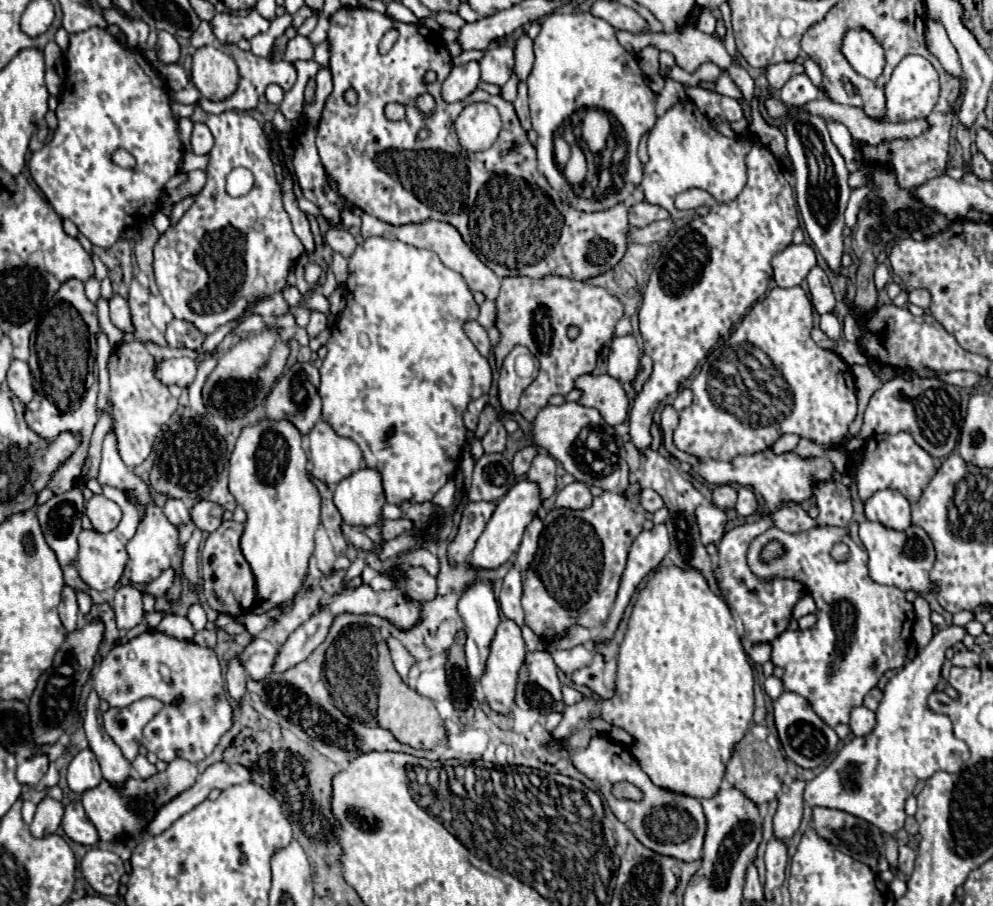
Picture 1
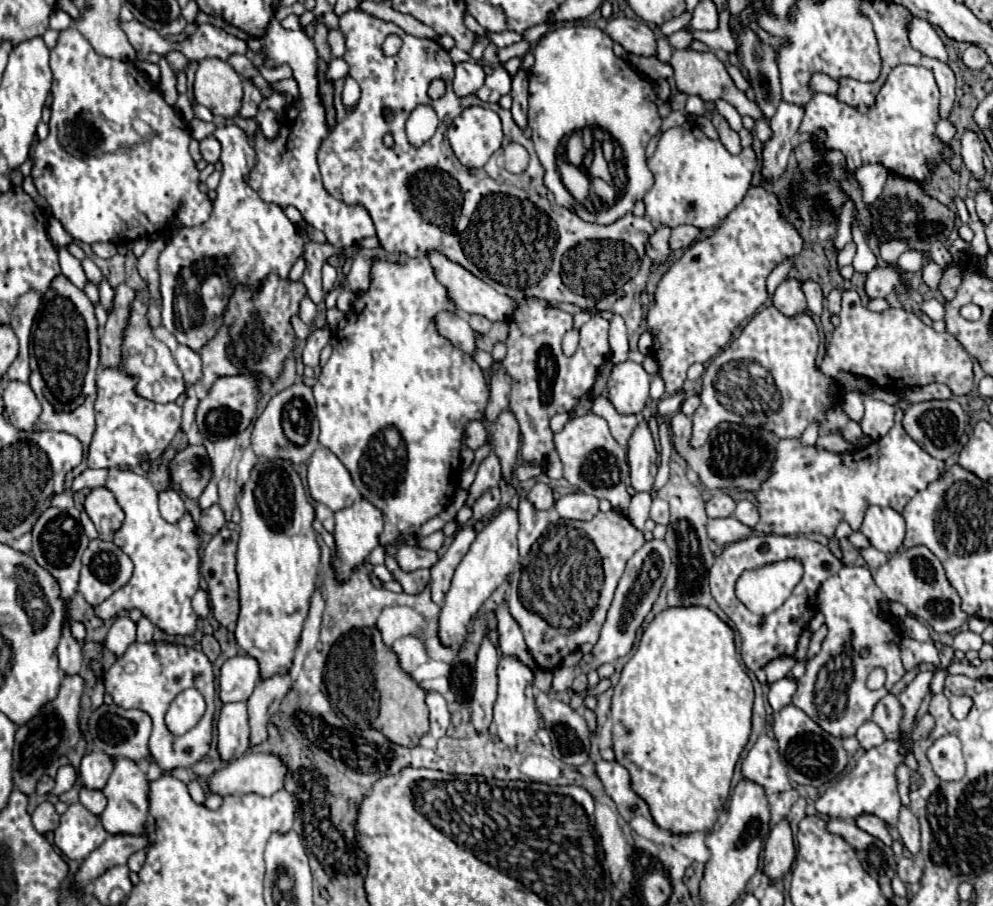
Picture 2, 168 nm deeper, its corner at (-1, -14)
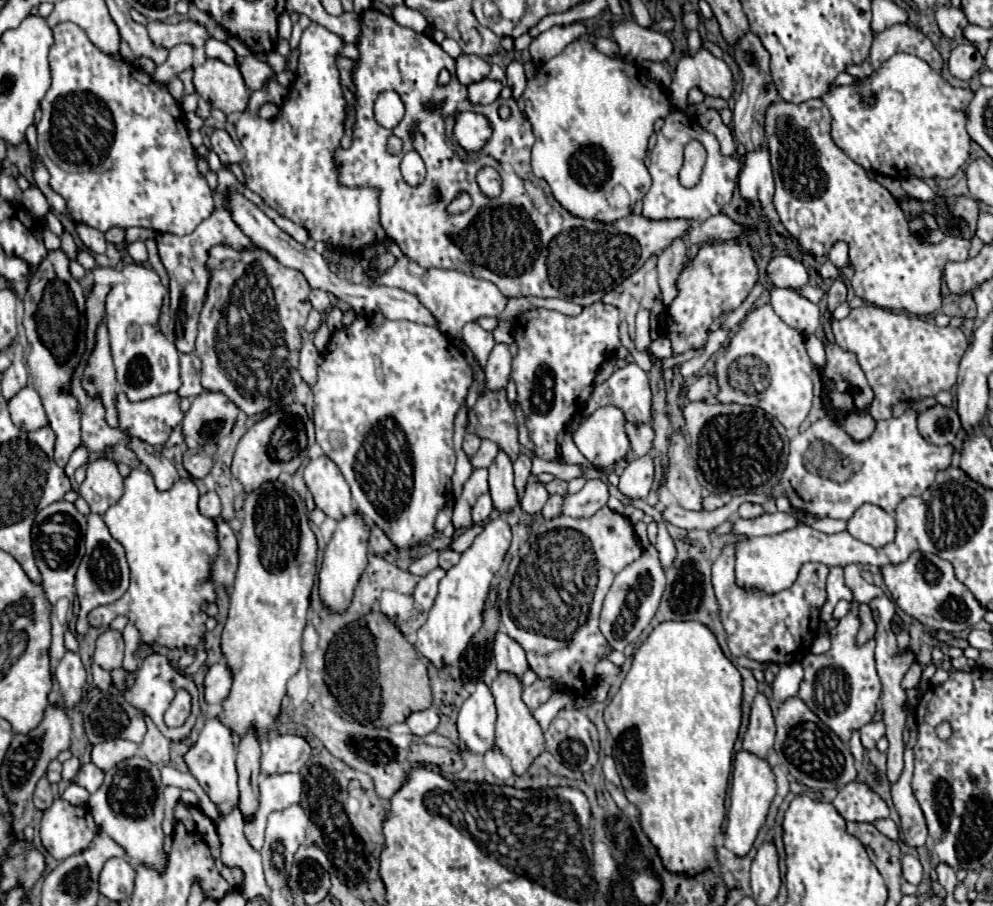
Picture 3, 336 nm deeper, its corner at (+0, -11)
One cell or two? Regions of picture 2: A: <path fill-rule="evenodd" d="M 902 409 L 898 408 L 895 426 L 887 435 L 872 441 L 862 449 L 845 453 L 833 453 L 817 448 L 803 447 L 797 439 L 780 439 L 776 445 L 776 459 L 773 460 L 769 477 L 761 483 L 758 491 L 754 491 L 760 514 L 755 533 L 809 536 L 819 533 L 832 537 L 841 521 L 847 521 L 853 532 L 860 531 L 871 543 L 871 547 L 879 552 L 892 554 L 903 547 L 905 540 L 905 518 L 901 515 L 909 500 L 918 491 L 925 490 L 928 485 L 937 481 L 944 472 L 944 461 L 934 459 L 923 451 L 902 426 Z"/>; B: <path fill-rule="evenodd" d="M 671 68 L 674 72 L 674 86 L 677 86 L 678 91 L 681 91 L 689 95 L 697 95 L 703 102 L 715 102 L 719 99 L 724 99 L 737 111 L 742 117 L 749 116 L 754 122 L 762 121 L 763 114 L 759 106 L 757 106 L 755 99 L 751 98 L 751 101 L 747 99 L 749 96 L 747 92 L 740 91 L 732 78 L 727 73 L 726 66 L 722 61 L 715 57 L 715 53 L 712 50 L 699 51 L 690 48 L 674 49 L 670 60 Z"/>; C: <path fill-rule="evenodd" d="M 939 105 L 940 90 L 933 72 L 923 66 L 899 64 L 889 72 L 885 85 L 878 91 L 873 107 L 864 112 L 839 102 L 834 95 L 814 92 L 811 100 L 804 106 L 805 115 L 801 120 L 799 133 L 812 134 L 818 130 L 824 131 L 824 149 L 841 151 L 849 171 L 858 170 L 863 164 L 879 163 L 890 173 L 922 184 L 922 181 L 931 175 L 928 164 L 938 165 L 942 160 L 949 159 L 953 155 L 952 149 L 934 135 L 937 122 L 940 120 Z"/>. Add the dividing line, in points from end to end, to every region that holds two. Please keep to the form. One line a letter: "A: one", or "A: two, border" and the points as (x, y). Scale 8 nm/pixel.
A: two, border (900, 513), (890, 506), (872, 505), (864, 513), (860, 530)
B: one
C: one

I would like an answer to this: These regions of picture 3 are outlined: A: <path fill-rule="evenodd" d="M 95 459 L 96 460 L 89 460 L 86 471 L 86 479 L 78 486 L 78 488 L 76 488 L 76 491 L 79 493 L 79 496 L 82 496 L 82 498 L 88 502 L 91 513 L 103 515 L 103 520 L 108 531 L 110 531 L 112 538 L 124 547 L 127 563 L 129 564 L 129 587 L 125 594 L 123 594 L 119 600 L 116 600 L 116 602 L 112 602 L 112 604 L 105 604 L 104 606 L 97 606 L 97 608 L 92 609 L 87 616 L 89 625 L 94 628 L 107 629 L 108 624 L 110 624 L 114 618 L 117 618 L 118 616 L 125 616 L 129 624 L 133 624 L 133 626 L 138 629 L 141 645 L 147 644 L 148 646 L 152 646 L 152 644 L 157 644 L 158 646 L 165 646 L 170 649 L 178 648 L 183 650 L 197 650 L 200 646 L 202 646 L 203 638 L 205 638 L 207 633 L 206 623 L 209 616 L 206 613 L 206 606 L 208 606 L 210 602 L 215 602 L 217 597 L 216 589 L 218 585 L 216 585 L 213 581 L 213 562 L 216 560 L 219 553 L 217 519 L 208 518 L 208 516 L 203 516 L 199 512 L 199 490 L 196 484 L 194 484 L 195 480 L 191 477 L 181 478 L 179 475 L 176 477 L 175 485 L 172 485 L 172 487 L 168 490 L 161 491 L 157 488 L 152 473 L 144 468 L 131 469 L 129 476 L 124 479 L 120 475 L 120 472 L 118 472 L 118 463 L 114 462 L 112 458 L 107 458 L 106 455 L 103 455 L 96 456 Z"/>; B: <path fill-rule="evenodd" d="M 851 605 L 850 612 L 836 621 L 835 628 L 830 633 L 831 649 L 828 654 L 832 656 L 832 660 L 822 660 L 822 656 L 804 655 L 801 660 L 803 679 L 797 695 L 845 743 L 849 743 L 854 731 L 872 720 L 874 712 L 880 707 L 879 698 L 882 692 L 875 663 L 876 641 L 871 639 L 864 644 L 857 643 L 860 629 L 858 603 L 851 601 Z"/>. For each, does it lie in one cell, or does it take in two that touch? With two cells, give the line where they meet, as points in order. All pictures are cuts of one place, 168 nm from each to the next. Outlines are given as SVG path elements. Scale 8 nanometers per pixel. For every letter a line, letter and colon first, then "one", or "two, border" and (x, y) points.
A: two, border (124, 479), (122, 481), (122, 493), (103, 515)
B: one

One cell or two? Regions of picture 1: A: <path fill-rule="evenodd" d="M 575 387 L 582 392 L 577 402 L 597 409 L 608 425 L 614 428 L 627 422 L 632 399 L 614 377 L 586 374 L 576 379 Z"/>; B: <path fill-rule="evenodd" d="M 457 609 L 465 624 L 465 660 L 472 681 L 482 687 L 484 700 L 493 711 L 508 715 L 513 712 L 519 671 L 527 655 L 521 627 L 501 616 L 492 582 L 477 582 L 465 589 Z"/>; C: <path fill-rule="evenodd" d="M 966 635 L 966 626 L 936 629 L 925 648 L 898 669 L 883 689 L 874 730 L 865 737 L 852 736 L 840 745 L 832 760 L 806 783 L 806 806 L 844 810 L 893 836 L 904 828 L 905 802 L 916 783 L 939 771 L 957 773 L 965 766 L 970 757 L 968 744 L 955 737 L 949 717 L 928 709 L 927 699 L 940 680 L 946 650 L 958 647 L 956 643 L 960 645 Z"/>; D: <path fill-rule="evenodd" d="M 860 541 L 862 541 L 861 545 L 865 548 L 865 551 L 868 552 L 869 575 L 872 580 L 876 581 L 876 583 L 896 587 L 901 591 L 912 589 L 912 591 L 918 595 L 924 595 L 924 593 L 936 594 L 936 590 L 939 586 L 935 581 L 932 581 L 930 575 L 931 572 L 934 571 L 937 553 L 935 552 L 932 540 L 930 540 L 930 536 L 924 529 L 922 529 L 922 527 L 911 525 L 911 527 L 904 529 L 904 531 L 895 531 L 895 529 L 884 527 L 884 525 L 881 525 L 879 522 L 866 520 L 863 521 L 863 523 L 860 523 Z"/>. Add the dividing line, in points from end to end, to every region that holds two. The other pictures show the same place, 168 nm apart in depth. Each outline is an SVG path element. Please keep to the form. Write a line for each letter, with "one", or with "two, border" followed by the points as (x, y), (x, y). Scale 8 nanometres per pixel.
A: one
B: two, border (502, 617), (491, 639), (484, 670), (478, 682)
C: one
D: one

